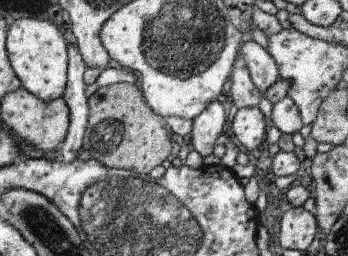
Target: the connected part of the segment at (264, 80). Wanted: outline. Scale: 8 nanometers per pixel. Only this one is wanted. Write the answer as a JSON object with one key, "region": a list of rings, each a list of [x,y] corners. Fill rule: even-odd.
{"region":[[[255,41],[246,42],[241,46],[245,64],[250,70],[253,84],[264,93],[276,84],[279,76],[279,67],[270,51],[265,50]]]}

